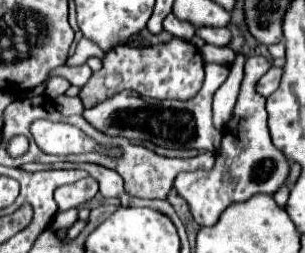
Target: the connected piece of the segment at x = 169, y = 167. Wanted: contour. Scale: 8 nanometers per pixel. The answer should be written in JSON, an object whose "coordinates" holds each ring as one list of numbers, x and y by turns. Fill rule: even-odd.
{"coordinates":[[67,117,65,119,67,123,79,127,81,131,85,131,87,135,91,135,93,139,97,139,99,143,111,143,111,145,119,145,123,147,123,157,119,159,109,159,101,153,91,152,87,155,79,155,79,161,89,161,89,163,95,163,104,167,109,167,113,171,117,171,123,181,125,181,125,193,131,195,131,197,141,197,141,199,163,199,167,201,167,195,169,191,173,189,173,179,183,173,183,171,199,171,199,169,205,169,209,171,209,167,213,167,215,163,215,153,203,153,203,155,197,155,193,159,167,159,167,157,161,157,157,153,153,153,151,149,143,147,143,145,137,145,137,143,131,143,129,139,125,137,113,137,113,135,105,135,101,131,97,131,89,121,85,121,83,117]]}

